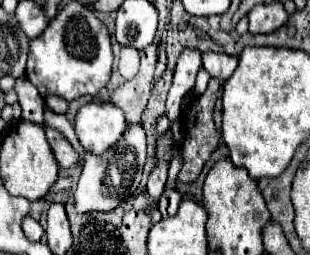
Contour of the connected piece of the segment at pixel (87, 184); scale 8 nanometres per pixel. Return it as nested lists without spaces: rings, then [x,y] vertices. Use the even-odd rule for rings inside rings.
[[[85,154],[87,162],[83,166],[81,178],[77,182],[77,190],[73,194],[73,204],[77,214],[87,212],[109,212],[115,210],[121,204],[121,196],[111,196],[107,192],[105,174],[107,174],[107,162],[109,158],[97,158],[95,154]],[[95,174],[103,174],[95,176]]]

